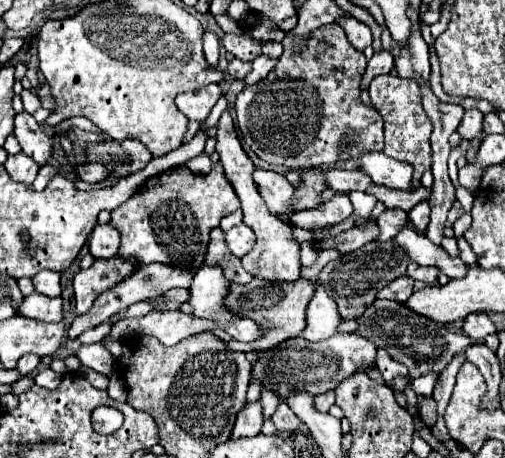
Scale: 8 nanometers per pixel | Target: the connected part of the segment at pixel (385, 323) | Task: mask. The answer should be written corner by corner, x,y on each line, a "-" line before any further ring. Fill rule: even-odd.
375,300
371,306
367,306
363,316
359,316
355,322
357,322
357,334
375,342
375,346
379,348
383,344
387,354
393,360
409,368
411,378
423,376
427,372
441,374
449,366
449,362
463,348
471,344
471,338
467,338
467,334
451,332
447,326
433,322
431,318
421,316
417,312
411,312
405,304
399,304
393,300

